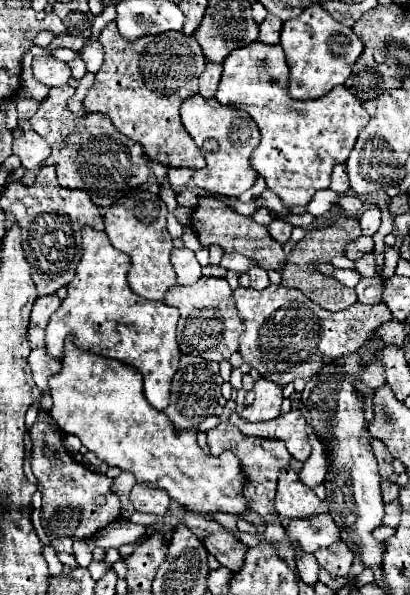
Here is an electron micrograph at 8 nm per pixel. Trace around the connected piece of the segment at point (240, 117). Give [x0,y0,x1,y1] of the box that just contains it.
[180,95,260,197]

